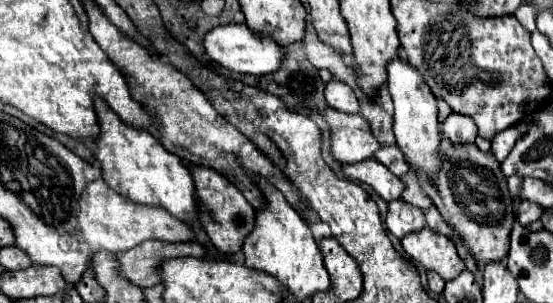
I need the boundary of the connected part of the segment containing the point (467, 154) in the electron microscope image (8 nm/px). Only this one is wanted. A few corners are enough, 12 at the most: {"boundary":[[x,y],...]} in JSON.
{"boundary":[[442,141],[434,187],[476,261],[506,257],[514,213],[492,153]]}

